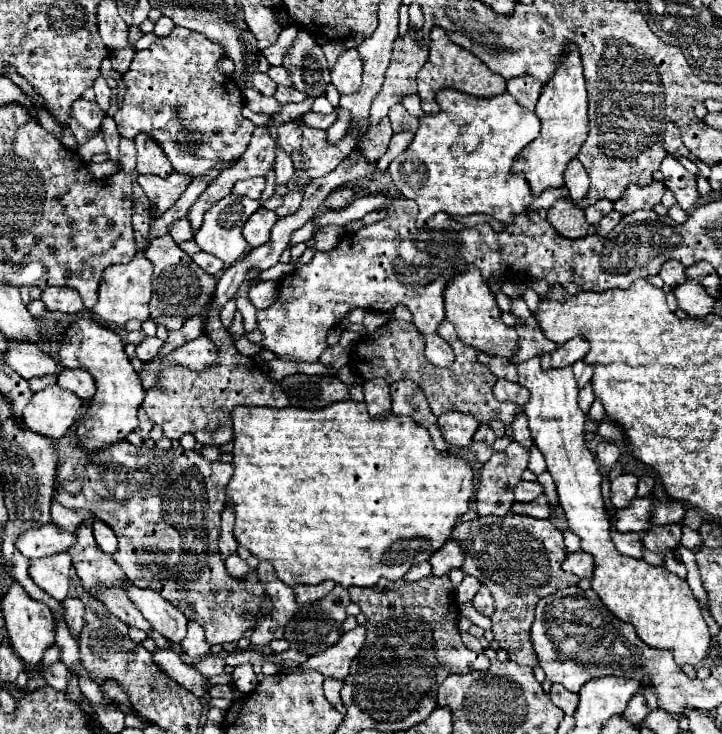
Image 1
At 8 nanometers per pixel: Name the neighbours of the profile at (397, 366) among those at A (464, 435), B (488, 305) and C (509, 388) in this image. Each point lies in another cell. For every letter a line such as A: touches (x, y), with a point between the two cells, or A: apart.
A: touches (464, 412)
B: touches (459, 337)
C: touches (503, 401)

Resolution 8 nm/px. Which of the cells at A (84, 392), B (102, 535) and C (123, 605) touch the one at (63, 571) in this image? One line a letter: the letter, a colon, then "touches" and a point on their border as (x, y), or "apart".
A: apart
B: apart
C: apart

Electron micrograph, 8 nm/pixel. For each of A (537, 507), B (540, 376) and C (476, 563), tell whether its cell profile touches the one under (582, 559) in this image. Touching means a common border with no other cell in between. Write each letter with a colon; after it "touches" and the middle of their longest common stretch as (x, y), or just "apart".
A: apart
B: touches (593, 561)
C: touches (568, 571)

